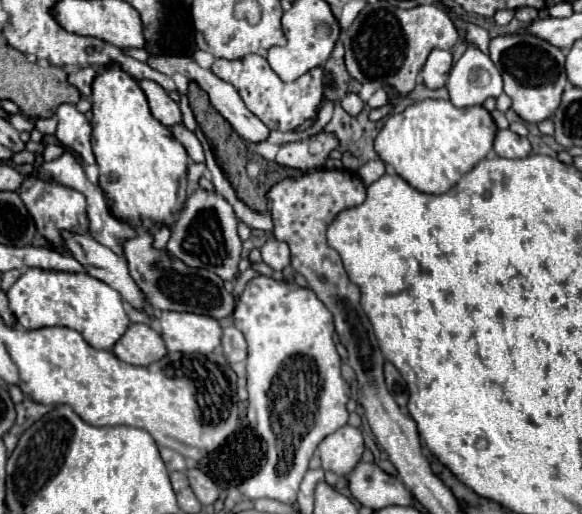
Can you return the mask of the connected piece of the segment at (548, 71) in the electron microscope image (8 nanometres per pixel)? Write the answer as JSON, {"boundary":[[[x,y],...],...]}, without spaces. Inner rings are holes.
{"boundary":[[[532,33],[498,35],[490,41],[490,59],[500,71],[504,79],[504,93],[512,99],[512,109],[520,119],[540,123],[556,111],[566,85],[562,49]]]}

